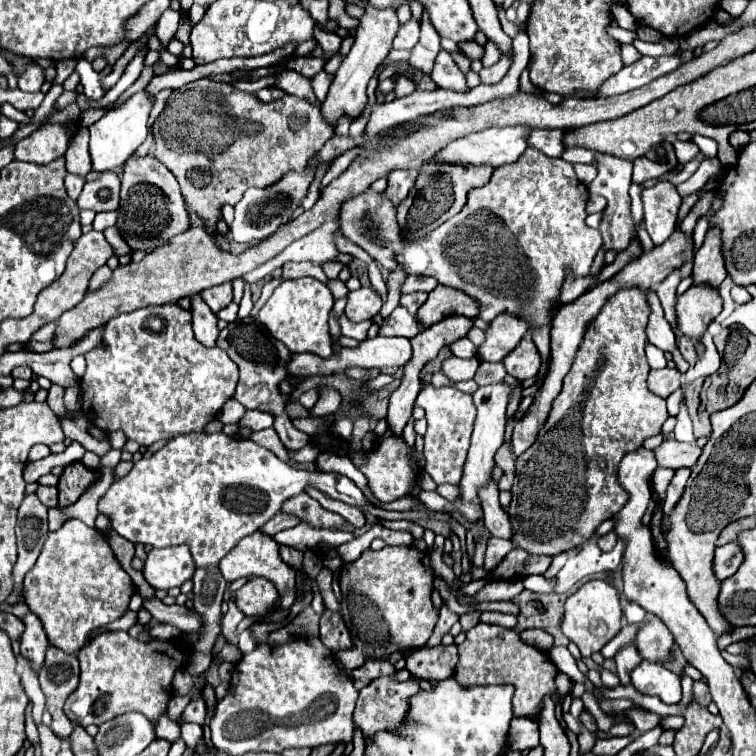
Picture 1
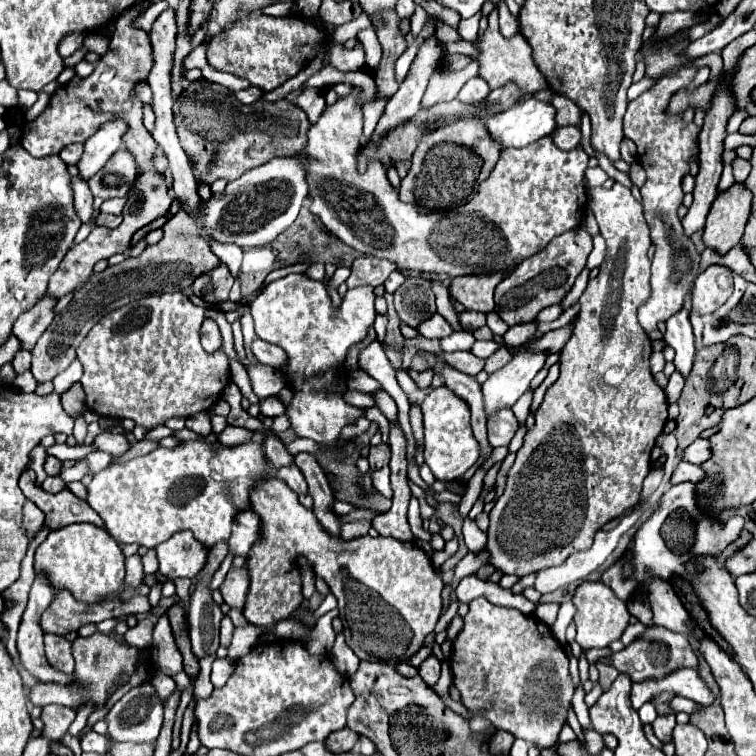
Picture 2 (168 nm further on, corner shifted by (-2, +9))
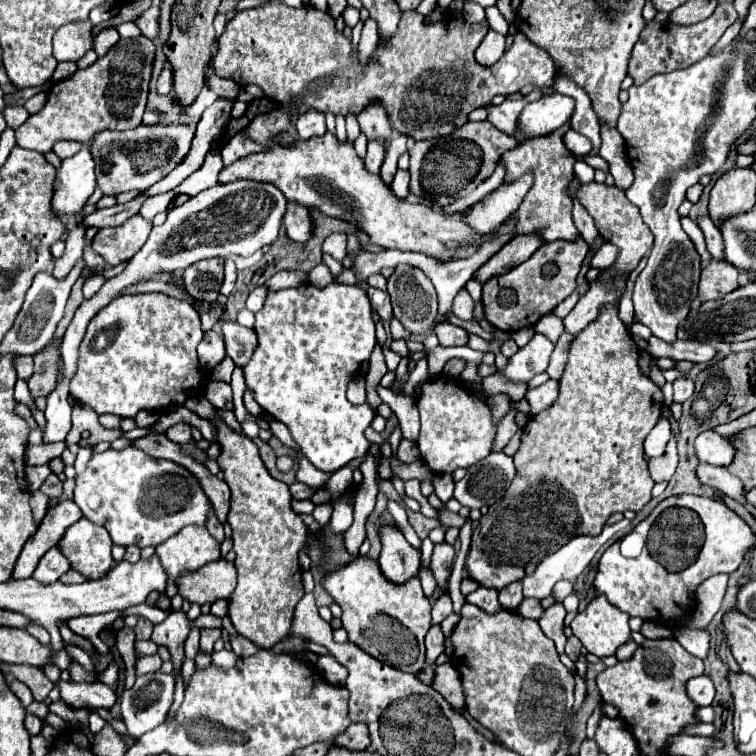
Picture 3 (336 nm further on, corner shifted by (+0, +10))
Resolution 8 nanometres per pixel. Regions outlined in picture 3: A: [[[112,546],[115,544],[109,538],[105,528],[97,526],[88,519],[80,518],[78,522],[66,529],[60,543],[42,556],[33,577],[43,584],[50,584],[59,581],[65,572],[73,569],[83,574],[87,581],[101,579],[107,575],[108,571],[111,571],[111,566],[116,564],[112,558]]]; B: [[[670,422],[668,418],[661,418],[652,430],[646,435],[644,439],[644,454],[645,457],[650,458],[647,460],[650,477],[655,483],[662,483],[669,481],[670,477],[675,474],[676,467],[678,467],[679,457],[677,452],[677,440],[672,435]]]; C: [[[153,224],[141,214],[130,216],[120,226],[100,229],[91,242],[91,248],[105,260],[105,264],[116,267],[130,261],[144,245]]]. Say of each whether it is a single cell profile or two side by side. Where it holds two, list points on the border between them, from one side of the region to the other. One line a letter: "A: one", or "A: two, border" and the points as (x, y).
A: two, border (59, 544), (59, 550), (67, 558), (71, 568)
B: two, border (672, 435), (663, 453), (657, 457), (650, 458)
C: one

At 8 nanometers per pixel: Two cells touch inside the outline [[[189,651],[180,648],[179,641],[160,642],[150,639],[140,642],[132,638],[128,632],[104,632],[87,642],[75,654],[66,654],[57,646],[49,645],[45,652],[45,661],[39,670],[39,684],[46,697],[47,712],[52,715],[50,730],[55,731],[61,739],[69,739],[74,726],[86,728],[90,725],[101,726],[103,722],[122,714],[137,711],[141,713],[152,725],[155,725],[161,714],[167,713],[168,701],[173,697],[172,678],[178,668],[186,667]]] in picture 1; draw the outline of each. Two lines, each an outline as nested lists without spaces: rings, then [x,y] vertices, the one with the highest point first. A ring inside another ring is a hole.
[[[109,631],[85,643],[77,651],[77,658],[79,682],[63,707],[72,724],[99,727],[107,720],[137,711],[155,725],[160,715],[167,713],[168,701],[173,697],[172,678],[178,668],[186,667],[189,651],[184,652],[178,640],[140,642],[128,632]]]
[[[49,645],[45,661],[39,670],[39,684],[46,697],[47,712],[52,715],[50,730],[61,739],[69,739],[74,724],[64,712],[65,700],[76,690],[80,666],[77,655],[66,654],[57,646]]]

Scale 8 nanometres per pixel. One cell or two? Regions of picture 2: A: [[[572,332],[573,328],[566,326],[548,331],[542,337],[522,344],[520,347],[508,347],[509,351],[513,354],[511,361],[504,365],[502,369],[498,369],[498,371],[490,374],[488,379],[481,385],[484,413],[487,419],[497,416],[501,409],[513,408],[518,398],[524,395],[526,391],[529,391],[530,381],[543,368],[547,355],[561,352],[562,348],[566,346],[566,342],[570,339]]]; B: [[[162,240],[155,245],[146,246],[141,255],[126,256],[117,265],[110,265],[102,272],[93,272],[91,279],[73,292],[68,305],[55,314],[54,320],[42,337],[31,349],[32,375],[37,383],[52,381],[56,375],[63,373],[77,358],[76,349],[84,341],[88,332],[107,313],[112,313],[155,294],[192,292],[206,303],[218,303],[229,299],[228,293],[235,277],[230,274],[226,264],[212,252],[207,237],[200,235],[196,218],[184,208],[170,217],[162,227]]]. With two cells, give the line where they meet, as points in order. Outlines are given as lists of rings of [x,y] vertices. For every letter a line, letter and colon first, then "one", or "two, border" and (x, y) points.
A: two, border (513, 355), (519, 352), (543, 352), (546, 356)
B: two, border (221, 264), (200, 275), (190, 285), (190, 291)

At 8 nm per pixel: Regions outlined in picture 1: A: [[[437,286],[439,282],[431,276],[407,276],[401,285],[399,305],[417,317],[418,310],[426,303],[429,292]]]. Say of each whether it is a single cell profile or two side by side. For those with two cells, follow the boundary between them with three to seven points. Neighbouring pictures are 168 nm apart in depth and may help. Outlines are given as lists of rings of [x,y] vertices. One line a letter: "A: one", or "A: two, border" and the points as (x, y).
A: two, border (428, 293), (426, 291), (411, 291), (401, 294)

